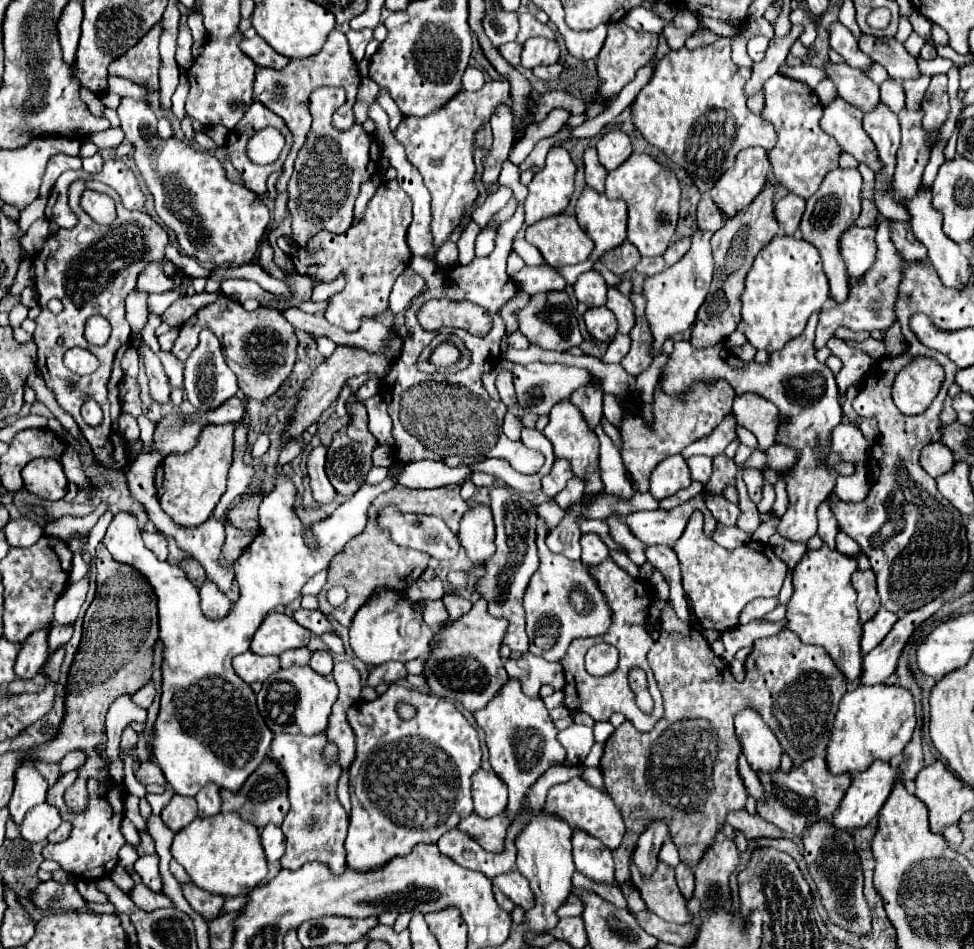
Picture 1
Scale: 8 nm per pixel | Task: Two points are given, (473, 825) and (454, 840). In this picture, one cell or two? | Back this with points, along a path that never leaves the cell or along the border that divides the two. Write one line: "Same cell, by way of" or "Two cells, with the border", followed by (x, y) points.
Two cells, with the border (458, 827), (462, 832), (473, 837), (484, 850), (502, 853), (505, 850), (506, 836), (509, 833), (509, 827), (513, 822), (513, 818)

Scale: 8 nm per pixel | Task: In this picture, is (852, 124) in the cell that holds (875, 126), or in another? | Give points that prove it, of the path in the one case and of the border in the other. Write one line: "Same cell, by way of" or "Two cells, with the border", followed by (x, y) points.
Two cells, with the border (864, 113), (862, 128), (864, 128), (866, 134), (874, 141), (875, 147), (878, 149), (879, 159), (883, 162), (882, 171), (880, 173), (876, 173)

